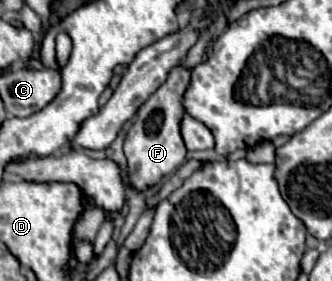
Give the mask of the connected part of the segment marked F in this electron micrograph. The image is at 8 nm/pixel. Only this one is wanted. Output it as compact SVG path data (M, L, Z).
M180 63L170 69L168 79L156 89L156 93L138 109L136 121L124 139L124 153L128 157L128 179L134 189L146 189L158 183L164 175L172 173L184 163L186 147L180 135L180 123L184 117L184 93L190 85L192 69Z

